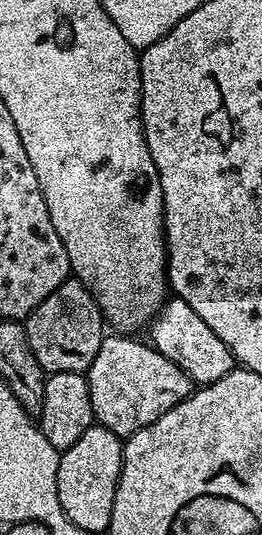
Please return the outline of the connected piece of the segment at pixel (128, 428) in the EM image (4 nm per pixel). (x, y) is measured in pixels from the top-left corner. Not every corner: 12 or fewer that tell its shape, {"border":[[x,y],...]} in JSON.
{"border":[[106,336],[85,374],[96,425],[122,440],[195,383],[148,341]]}

